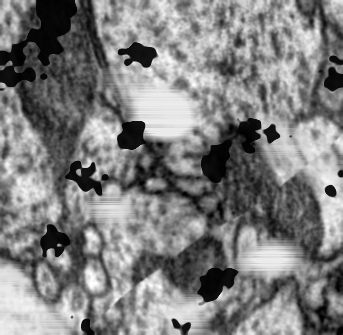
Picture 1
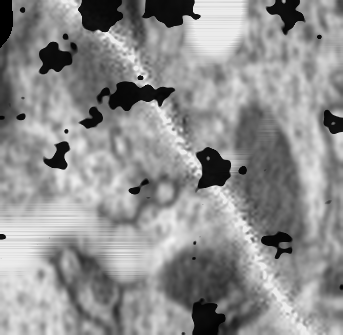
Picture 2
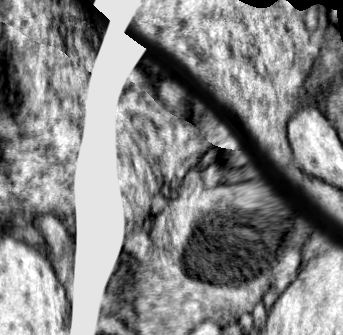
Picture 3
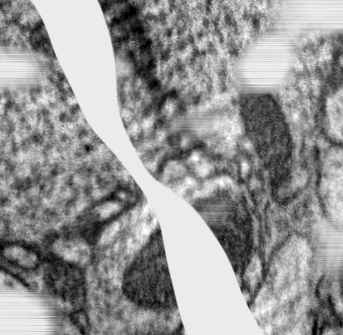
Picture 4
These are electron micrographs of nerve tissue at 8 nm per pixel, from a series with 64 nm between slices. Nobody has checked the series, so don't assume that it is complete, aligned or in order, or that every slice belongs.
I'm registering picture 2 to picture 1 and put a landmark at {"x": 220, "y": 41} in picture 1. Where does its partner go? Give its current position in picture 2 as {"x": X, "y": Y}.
{"x": 252, "y": 31}

